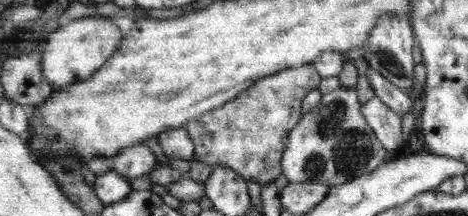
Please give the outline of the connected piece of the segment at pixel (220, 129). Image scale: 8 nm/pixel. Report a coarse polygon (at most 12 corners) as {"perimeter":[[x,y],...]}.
{"perimeter":[[312,62],[186,123],[195,161],[267,186],[282,173]]}

